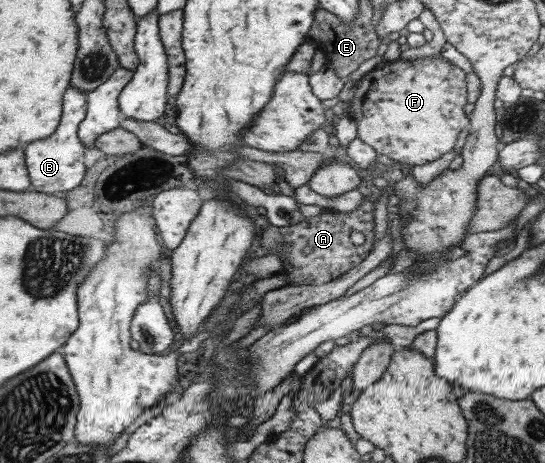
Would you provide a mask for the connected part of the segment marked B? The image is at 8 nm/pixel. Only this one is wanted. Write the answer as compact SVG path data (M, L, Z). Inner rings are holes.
M67 87L62 95L60 122L45 139L35 139L22 147L24 163L33 191L44 194L62 194L81 183L86 168L83 165L83 143L77 137L79 122L84 118L86 94L75 87Z

